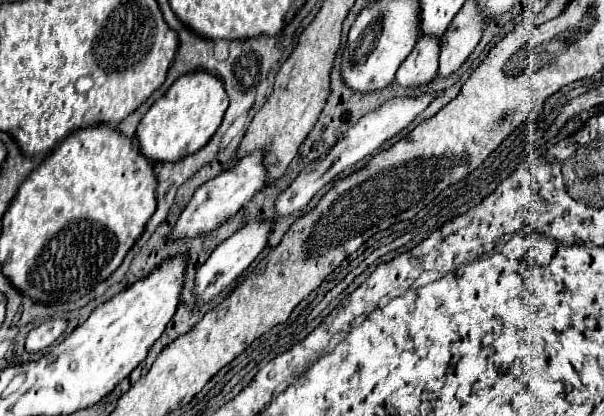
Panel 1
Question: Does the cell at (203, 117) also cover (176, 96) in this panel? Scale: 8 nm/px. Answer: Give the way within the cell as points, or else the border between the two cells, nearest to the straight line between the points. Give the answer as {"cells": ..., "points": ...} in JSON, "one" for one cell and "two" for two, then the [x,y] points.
{"cells":"one","points":[[200,93]]}

